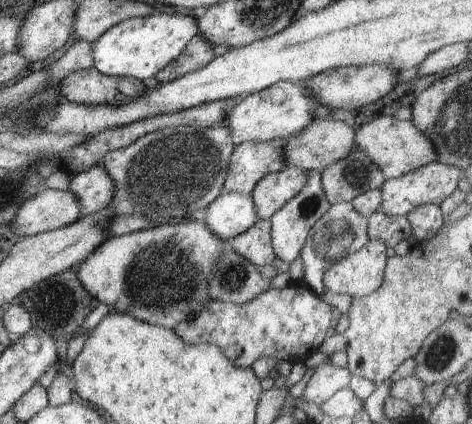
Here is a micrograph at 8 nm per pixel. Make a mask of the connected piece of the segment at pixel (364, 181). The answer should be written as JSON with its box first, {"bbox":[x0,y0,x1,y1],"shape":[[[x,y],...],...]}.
{"bbox":[321,150,387,204],"shape":[[[351,150],[321,173],[323,191],[330,204],[350,202],[366,191],[381,188],[387,179],[361,150]]]}

